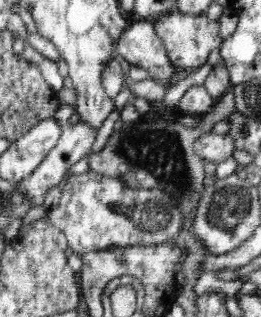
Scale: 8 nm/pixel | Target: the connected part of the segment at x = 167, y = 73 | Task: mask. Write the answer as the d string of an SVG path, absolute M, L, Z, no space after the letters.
M142 19L125 26L122 35L112 44L115 56L123 57L132 66L146 70L157 85L166 89L173 86L173 75L177 75L179 69L170 64L166 46L156 34L152 22Z

